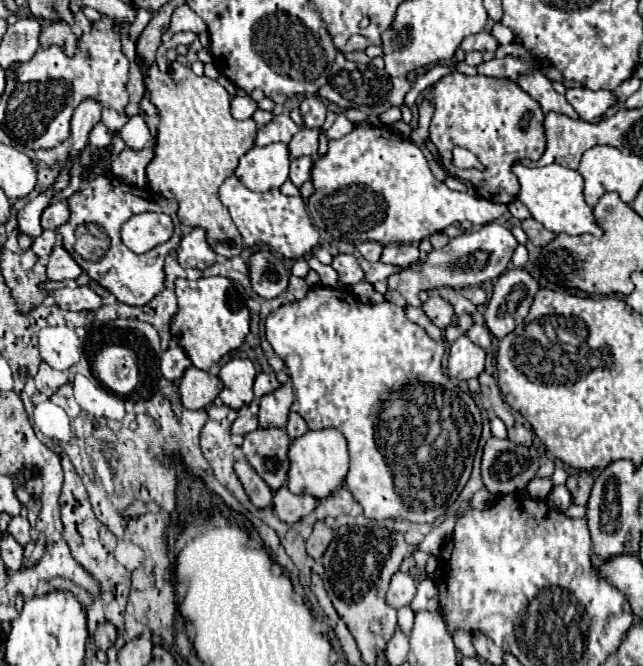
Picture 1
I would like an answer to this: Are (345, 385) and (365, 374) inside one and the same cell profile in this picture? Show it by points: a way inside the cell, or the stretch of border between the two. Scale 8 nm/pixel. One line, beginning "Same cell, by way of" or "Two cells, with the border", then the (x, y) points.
Same cell, by way of (356, 384)

